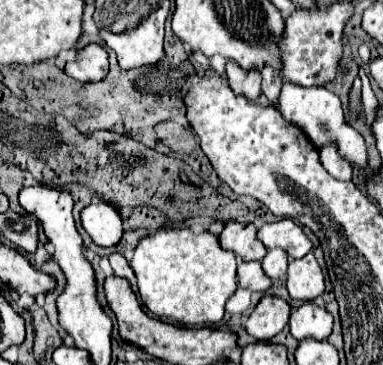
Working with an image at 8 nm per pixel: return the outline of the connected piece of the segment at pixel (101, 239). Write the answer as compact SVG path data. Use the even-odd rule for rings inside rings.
M97 200L83 208L81 212L83 228L89 232L95 244L99 246L115 246L123 234L123 220L115 206Z

